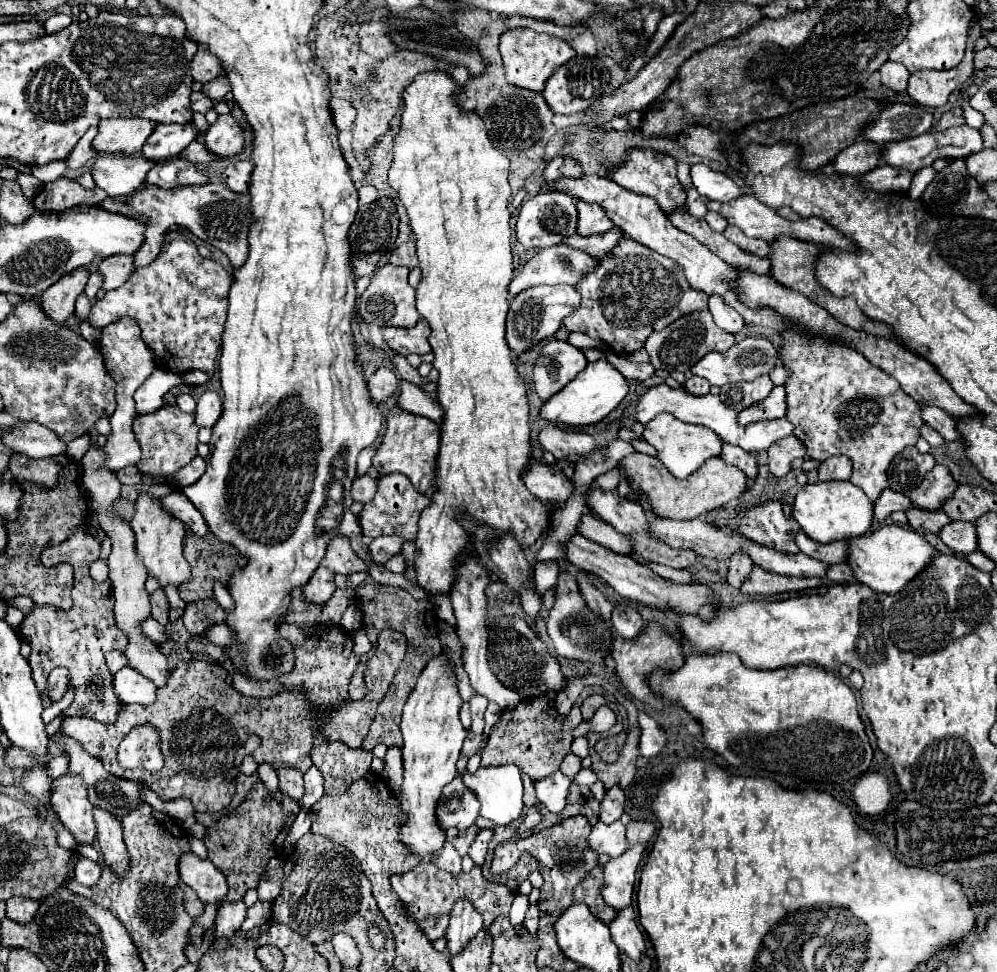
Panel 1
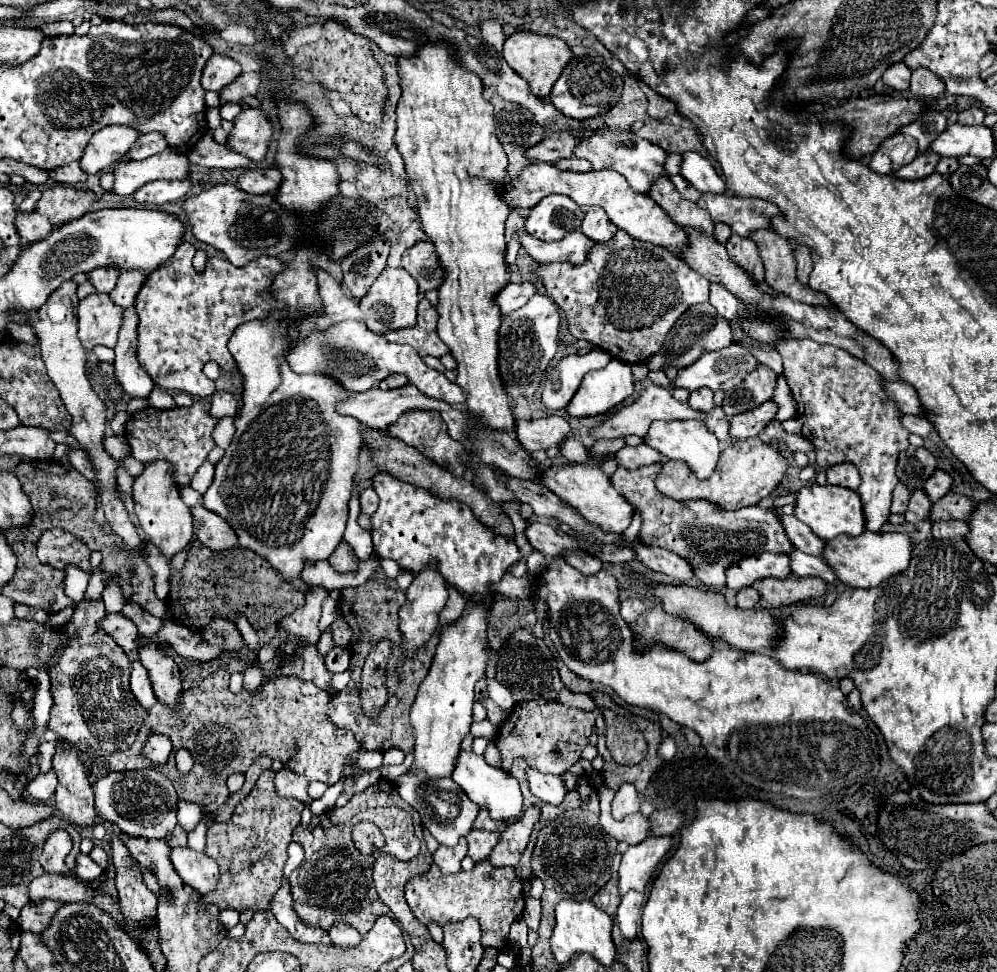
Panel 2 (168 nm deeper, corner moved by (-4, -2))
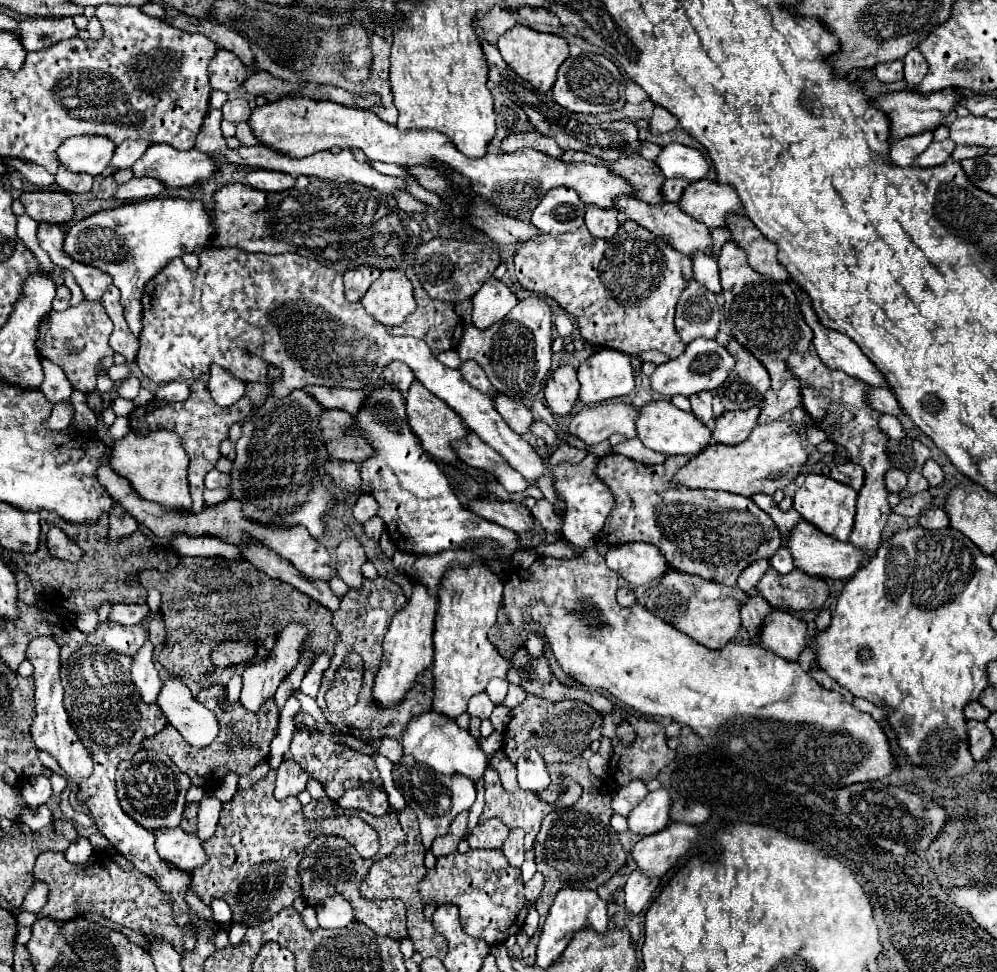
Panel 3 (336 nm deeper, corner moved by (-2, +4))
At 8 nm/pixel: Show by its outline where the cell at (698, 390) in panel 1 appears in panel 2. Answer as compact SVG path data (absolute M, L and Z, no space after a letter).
M700 388L698 392L690 392L690 400L688 400L688 404L690 404L694 410L710 412L710 410L714 408L712 396L714 396L714 392L710 392L708 388Z

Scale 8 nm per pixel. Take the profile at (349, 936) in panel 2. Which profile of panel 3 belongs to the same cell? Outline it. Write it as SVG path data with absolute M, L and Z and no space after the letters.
M334 894L316 906L318 924L322 928L344 928L354 920L354 910L348 904L348 900L342 898L342 894Z

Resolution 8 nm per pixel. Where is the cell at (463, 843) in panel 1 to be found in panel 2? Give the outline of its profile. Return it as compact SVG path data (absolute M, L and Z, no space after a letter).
M470 830L470 834L466 836L468 840L468 856L476 862L484 860L486 856L490 856L492 848L498 842L498 832L488 832L488 830Z

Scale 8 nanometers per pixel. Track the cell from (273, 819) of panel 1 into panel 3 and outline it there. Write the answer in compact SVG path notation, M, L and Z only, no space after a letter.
M270 770L250 790L238 790L234 798L222 806L216 832L202 844L208 862L192 872L190 890L206 904L216 898L226 900L232 910L232 922L242 922L246 926L256 926L256 922L262 920L266 922L302 896L298 862L312 840L338 834L354 846L362 858L374 858L380 846L376 830L356 816L308 820L298 798L274 798L274 780L276 772Z

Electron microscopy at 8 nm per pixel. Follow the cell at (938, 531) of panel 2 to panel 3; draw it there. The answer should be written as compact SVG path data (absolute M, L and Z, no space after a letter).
M932 506L932 508L924 510L924 514L918 516L918 526L920 528L930 528L932 530L932 528L946 528L948 524L950 524L948 514L938 506Z

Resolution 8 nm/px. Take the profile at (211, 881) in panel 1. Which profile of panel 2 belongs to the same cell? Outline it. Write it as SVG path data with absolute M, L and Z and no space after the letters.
M172 848L170 860L178 876L198 890L202 896L214 892L218 884L218 864L204 852L194 852L192 848Z

